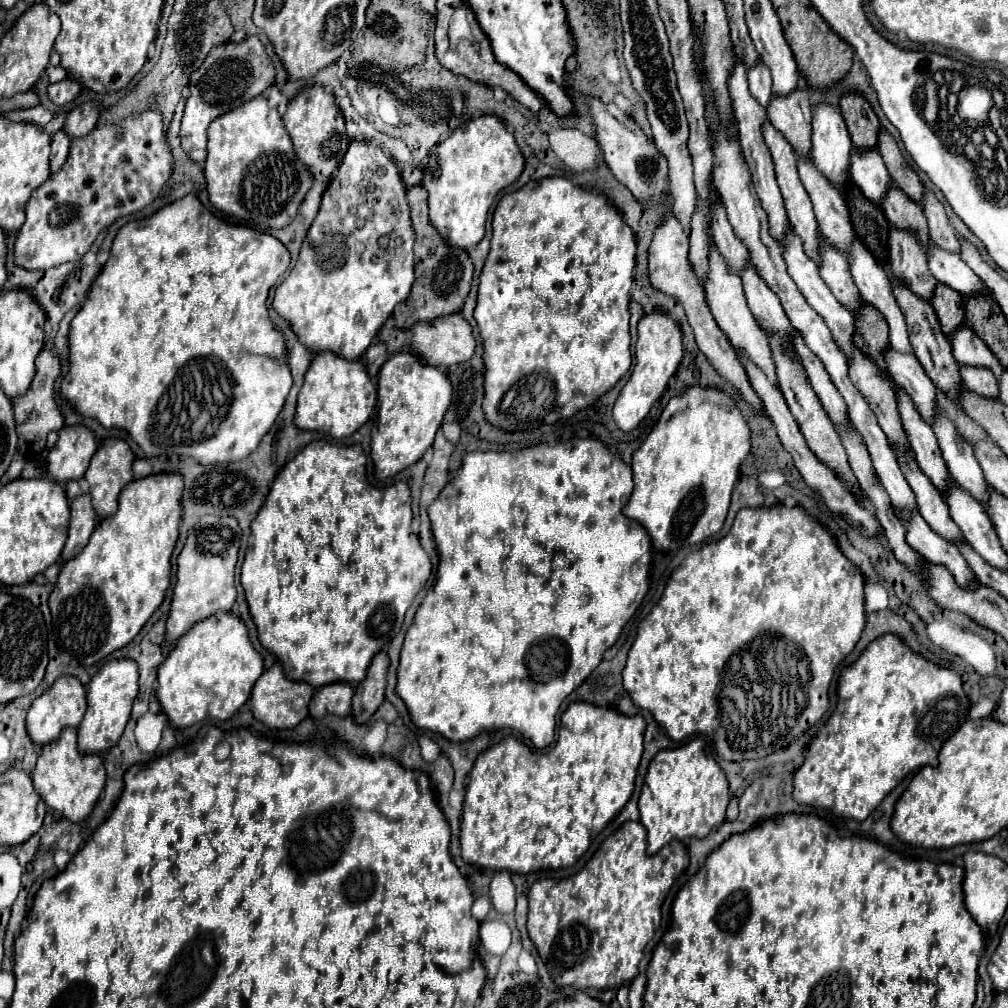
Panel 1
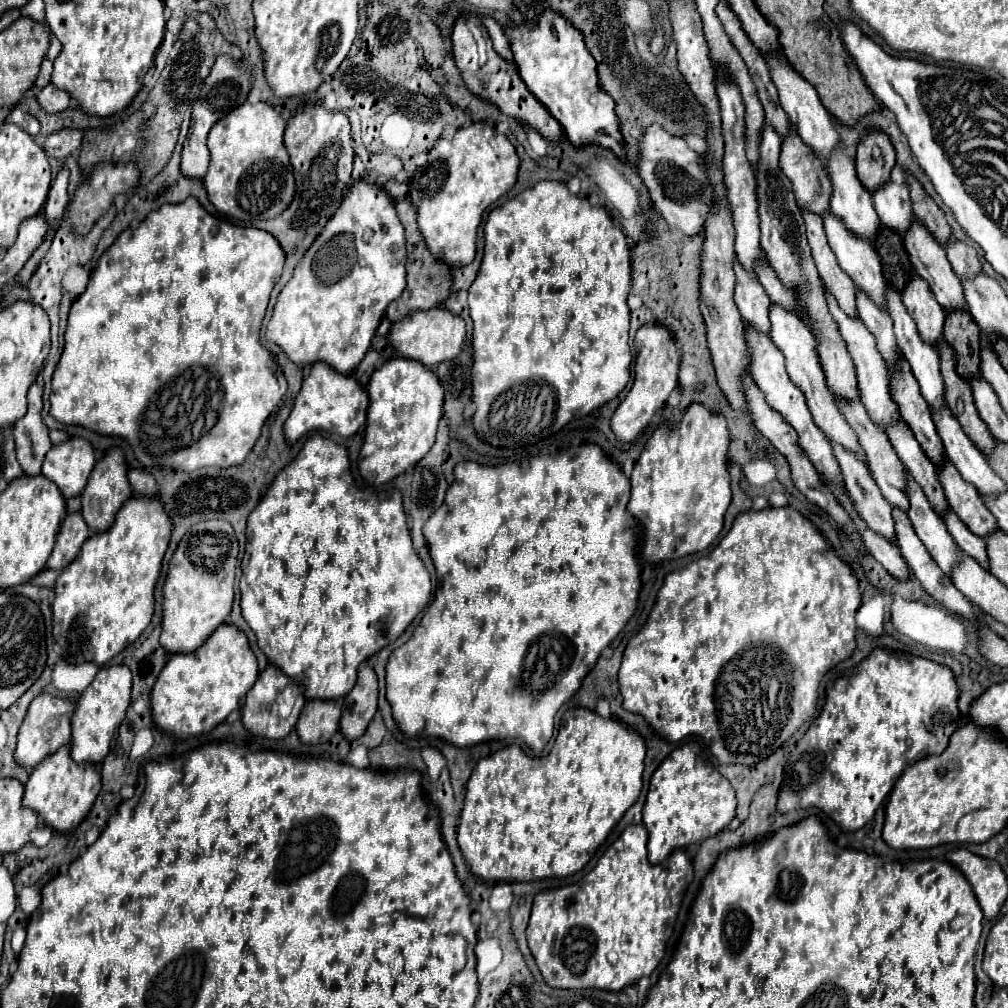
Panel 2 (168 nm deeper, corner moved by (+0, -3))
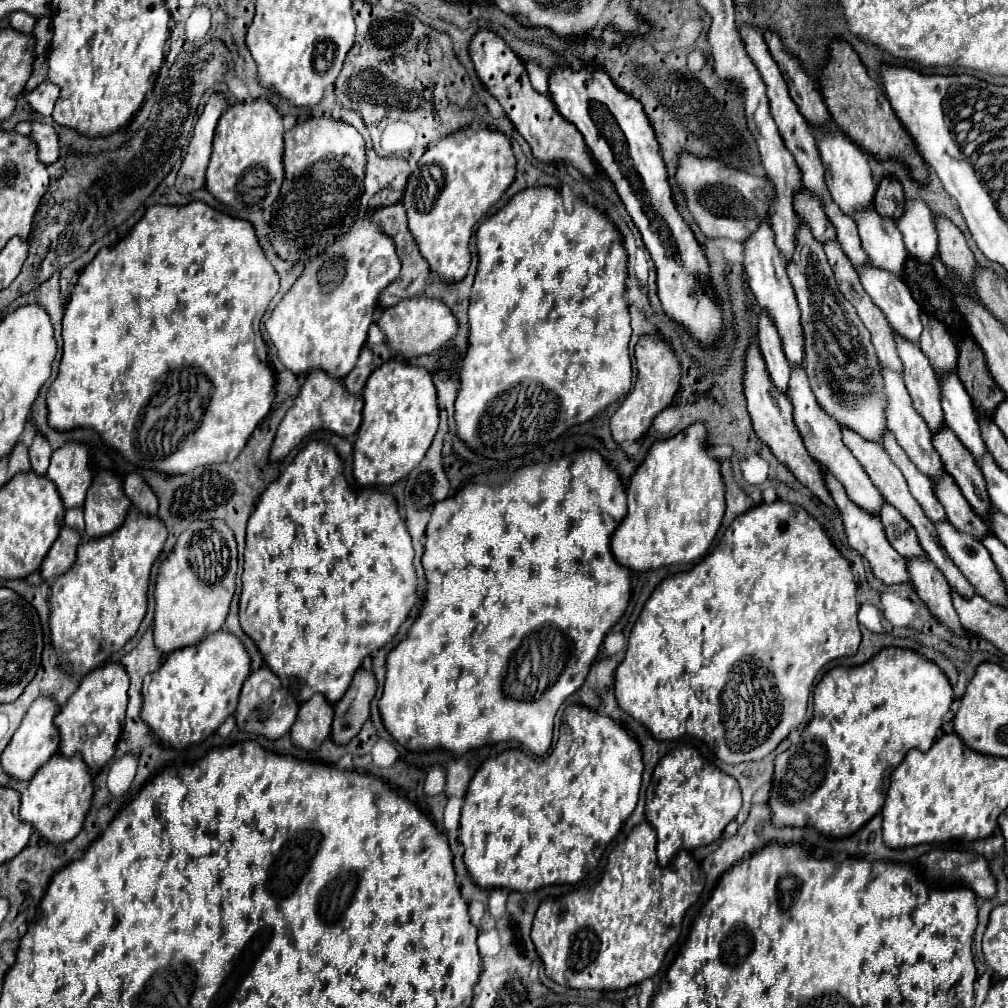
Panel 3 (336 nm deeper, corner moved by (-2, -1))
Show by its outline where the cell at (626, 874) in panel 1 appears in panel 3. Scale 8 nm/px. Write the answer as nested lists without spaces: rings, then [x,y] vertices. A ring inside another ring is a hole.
[[[643,821],[627,835],[625,843],[617,845],[595,885],[577,889],[559,899],[545,899],[533,919],[531,939],[545,965],[545,975],[563,987],[573,989],[627,989],[653,977],[667,953],[679,939],[681,921],[691,903],[697,901],[705,885],[703,871],[689,851],[681,851],[667,867],[661,867],[655,857],[655,831]]]

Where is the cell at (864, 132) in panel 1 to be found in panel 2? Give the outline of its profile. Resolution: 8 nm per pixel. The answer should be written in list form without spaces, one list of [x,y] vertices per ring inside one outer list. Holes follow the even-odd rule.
[[[871,133],[865,135],[857,147],[857,175],[869,193],[875,193],[889,181],[895,165],[895,149],[887,135]]]

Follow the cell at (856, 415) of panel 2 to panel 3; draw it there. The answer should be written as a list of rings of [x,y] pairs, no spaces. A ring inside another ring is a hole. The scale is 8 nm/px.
[[[889,431],[889,433],[883,433],[883,439],[881,439],[881,447],[885,449],[885,453],[891,457],[891,461],[901,469],[905,481],[907,481],[907,487],[911,489],[911,495],[915,499],[919,499],[923,511],[927,513],[927,517],[931,521],[943,521],[945,519],[945,511],[941,509],[939,501],[935,499],[933,495],[933,485],[929,483],[929,477],[925,473],[921,473],[913,461],[905,455],[905,451],[901,451],[901,447],[897,445],[895,441],[895,435]]]

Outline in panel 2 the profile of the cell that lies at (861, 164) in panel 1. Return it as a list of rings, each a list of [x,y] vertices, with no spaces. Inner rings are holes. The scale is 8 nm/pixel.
[[[895,181],[885,183],[885,187],[873,195],[873,203],[881,217],[881,223],[899,235],[905,235],[915,221],[909,189],[897,185]]]

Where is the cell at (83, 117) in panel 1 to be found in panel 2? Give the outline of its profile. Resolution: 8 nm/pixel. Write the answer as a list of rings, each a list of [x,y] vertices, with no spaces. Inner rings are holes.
[[[63,129],[63,131],[57,131],[57,133],[47,135],[45,141],[43,141],[43,149],[45,149],[51,157],[63,159],[63,157],[67,157],[69,153],[73,153],[73,151],[79,149],[81,137],[83,137],[83,131]]]

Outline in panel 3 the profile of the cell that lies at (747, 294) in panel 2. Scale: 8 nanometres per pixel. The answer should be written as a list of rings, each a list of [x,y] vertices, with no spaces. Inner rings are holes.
[[[765,309],[759,311],[759,345],[761,345],[761,353],[763,353],[763,359],[767,363],[767,371],[773,379],[775,387],[785,393],[787,377],[789,377],[789,363],[783,353],[781,337],[779,337],[779,333]]]

